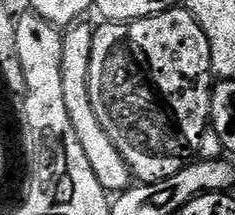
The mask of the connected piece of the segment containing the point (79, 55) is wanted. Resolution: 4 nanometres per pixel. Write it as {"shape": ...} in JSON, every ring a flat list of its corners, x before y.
{"shape":[[79,22,70,25,62,33,62,49,60,50,60,75,64,89,64,103,68,110,68,118,72,118,72,126,76,129,76,138,80,138,80,147,88,157,88,163,92,166,92,174,104,186,108,194,117,194,126,191,132,184,132,173,128,162,112,146,112,138,104,134,104,126,96,118,90,101,90,63,92,62,92,42,94,41,94,28]]}

